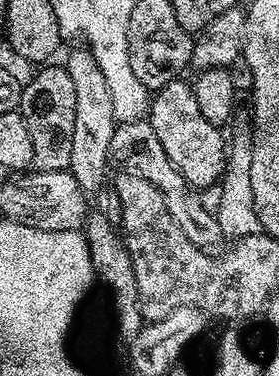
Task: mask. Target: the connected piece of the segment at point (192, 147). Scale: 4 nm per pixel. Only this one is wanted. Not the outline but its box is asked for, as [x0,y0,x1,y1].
[149,78,228,189]

